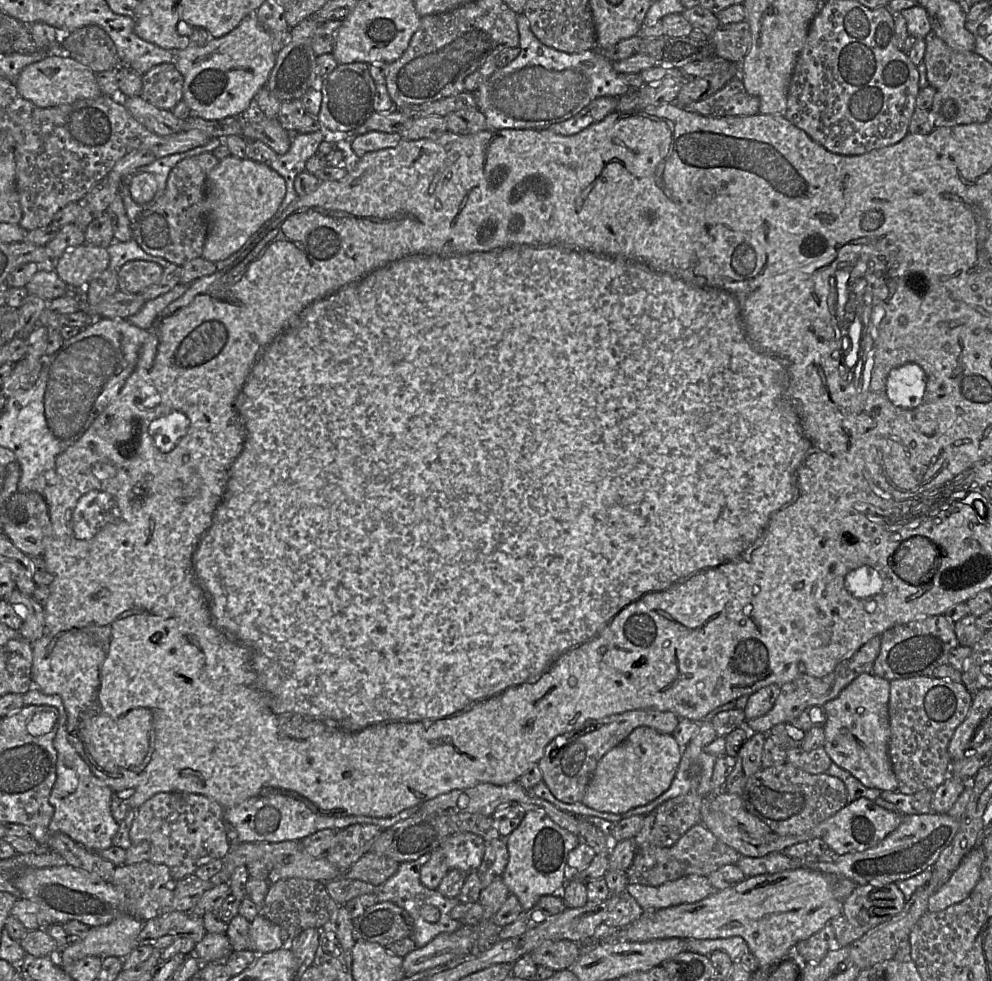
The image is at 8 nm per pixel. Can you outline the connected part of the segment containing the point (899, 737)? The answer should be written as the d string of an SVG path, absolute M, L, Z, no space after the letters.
M931 676L890 681L889 757L899 792L906 795L934 792L950 775L952 761L948 745L956 728L966 719L972 702L973 693L962 682Z

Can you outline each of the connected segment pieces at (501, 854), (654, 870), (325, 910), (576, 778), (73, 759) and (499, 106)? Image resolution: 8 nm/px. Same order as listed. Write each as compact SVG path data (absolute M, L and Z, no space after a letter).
M499 837L485 844L484 855L476 870L481 888L486 888L495 878L502 876L509 860L506 838Z
M698 823L670 847L637 849L626 874L628 884L659 886L688 875L707 877L724 865L736 864L740 857L739 852L716 838L702 823Z
M287 878L271 883L260 913L285 929L291 940L305 929L321 928L338 907L339 905L328 894L325 883L303 878Z
M647 708L586 721L574 730L556 737L546 746L543 757L537 763L542 773L542 782L558 800L568 804L581 803L598 762L607 752L641 726L653 728L663 734L672 734L679 719L672 712Z
M31 688L23 695L25 706L48 705L55 707L58 711L58 726L54 737L53 745L57 752L56 781L49 796L49 803L54 808L54 814L49 824L51 832L61 832L69 836L73 841L82 845L87 850L99 853L110 848L112 839L119 829L119 823L111 813L112 790L102 780L99 780L90 770L88 764L77 753L67 737L67 713L62 698L58 695L47 695L38 688Z
M523 13L517 15L519 31L519 49L518 56L507 65L497 68L487 79L485 79L478 88L471 92L477 102L477 108L484 114L488 129L545 129L552 124L563 122L579 113L591 101L602 96L619 97L628 93L631 88L623 80L622 74L619 74L613 68L613 63L603 56L598 49L593 48L579 53L566 53L542 44L530 29L528 19Z

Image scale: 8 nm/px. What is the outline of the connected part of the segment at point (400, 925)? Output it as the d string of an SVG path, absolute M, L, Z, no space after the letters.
M378 902L353 919L356 941L374 942L384 947L410 937L414 922L408 912L392 902Z

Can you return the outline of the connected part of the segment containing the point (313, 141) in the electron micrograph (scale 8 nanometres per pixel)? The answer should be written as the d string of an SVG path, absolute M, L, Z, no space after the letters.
M323 129L308 134L296 133L291 137L289 150L283 155L277 154L274 160L266 163L283 177L286 183L286 193L275 217L255 235L254 241L272 221L279 218L285 209L297 199L294 180L298 174L305 170L307 160L317 153L318 146L325 139L326 134Z

